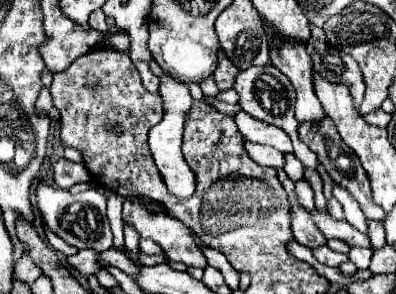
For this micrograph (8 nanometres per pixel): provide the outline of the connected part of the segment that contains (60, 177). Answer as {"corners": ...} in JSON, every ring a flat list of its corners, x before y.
{"corners":[[59,159,53,165,53,179,61,189,69,189,75,183,83,183,91,179,91,173,81,163,71,163,67,159]]}

